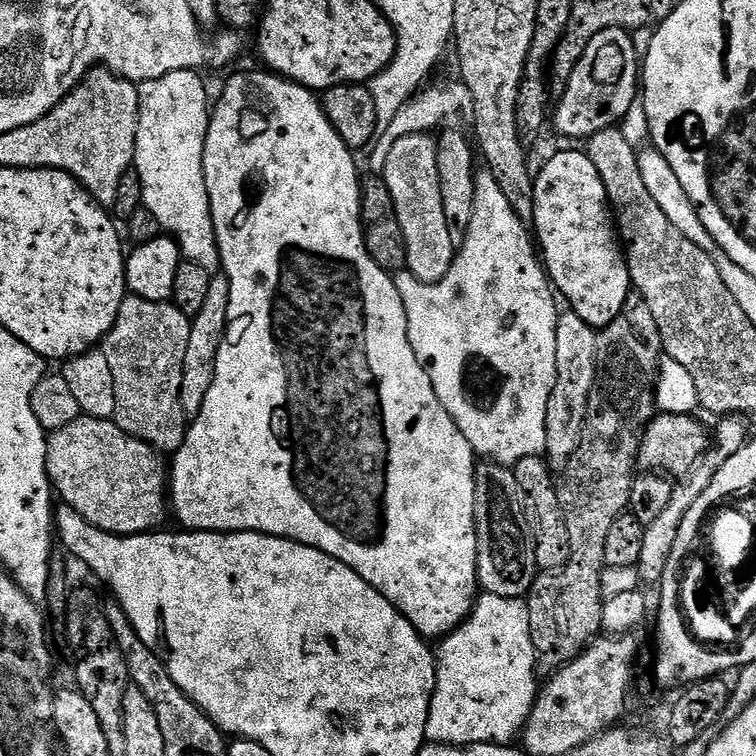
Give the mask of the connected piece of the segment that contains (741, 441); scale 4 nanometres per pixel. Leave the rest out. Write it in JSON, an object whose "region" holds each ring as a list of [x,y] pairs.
{"region":[[[726,416],[719,421],[720,424],[714,428],[714,439],[711,441],[708,455],[704,457],[702,463],[696,471],[691,473],[683,482],[677,483],[672,490],[670,506],[666,506],[666,511],[659,516],[655,522],[650,522],[644,529],[644,538],[642,540],[642,558],[640,559],[638,569],[641,581],[645,585],[659,585],[665,576],[669,575],[670,565],[674,560],[674,542],[678,542],[678,526],[682,526],[682,518],[686,518],[686,512],[702,498],[702,492],[714,478],[716,471],[725,464],[731,456],[737,456],[742,446],[748,443],[750,433],[749,421],[742,416]]]}

